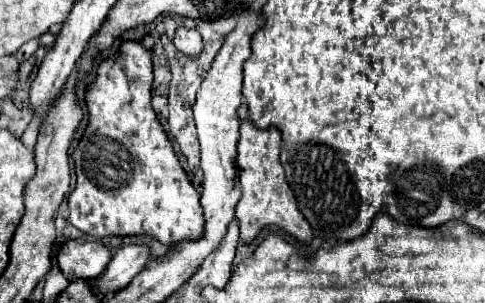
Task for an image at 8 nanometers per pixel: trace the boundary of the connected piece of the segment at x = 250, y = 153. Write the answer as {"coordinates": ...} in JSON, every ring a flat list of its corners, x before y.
{"coordinates":[[245,120,239,130,239,142,237,142,237,176,241,182,243,196,237,204,235,218,241,226,241,242,251,244,259,232,267,226,277,226,291,234,297,242,309,244,313,238,311,226,307,226,307,220,299,214,295,196,291,194,291,188,287,186,283,166,279,164,279,150,281,150,281,134,279,130,267,128,259,130,253,122]]}

